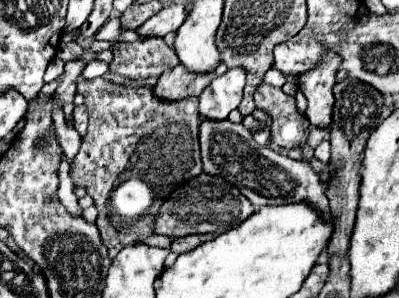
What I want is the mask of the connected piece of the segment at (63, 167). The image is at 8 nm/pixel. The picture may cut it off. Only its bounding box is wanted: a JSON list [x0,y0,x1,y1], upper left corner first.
[57,154,82,216]

